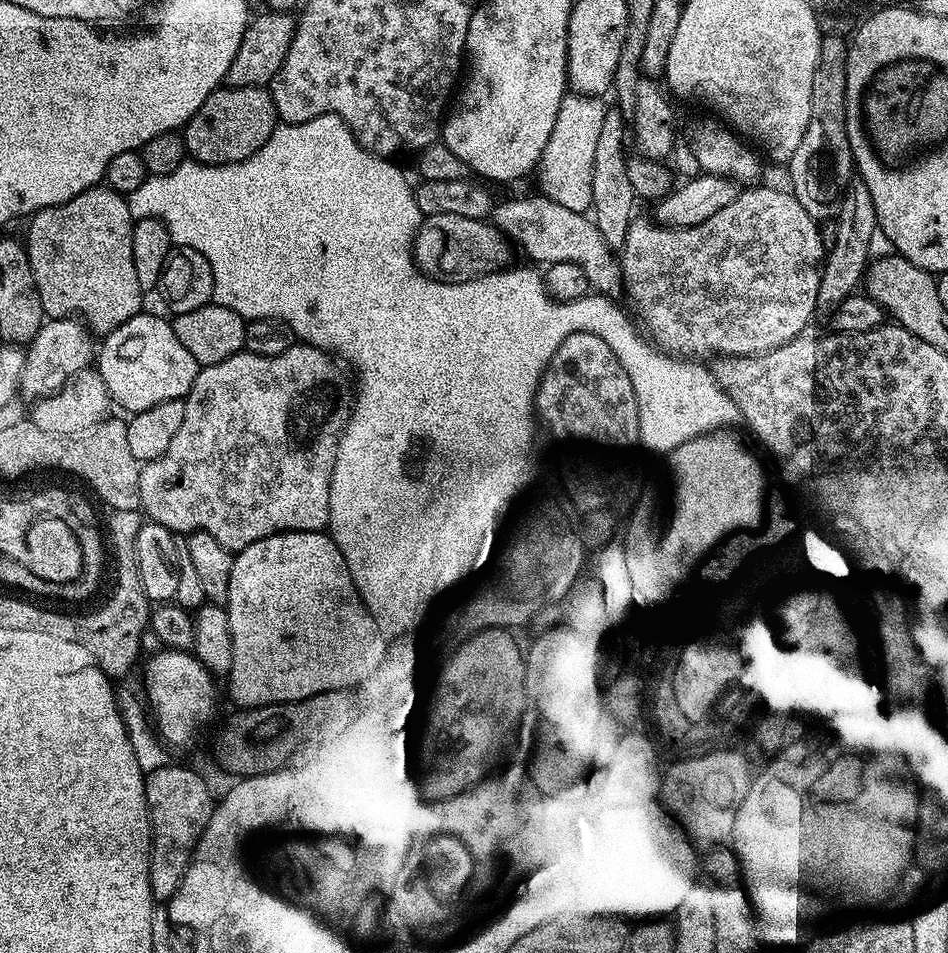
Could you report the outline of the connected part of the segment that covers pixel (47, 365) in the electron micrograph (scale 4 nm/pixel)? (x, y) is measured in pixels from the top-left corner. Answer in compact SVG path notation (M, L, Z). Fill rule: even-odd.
M65 318L62 320L49 319L41 324L36 332L36 337L27 345L24 354L24 369L22 370L22 378L20 379L19 395L25 396L28 402L35 402L41 396L53 396L62 385L70 378L74 378L74 374L85 371L89 367L88 364L94 360L94 344L92 348L93 337L90 335L87 327L79 319Z

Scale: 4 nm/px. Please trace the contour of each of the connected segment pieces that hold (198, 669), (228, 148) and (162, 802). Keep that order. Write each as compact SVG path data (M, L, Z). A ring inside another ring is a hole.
M159 650L144 664L144 692L148 695L147 711L152 711L151 719L154 721L154 731L169 749L188 748L196 740L203 724L212 720L216 712L216 684L213 673L208 671L201 660L188 650Z
M221 86L208 95L184 125L184 151L200 164L242 162L268 141L277 123L276 107L267 87Z
M169 762L144 777L148 821L152 827L148 850L148 877L152 899L167 902L178 890L184 872L200 840L206 822L212 816L214 796L208 793L208 784L192 768Z

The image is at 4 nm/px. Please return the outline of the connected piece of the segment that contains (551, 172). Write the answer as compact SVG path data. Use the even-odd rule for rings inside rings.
M565 95L556 115L554 130L550 130L550 140L540 155L539 191L549 200L566 206L566 210L587 213L592 208L594 149L598 146L598 134L602 134L606 111L604 102L599 96Z

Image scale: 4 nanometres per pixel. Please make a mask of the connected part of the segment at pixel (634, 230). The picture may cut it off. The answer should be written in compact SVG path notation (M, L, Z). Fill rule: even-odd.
M756 186L745 187L740 196L734 198L734 202L730 202L730 206L725 206L710 218L706 218L702 230L673 230L653 222L649 217L648 221L646 217L640 215L633 219L624 239L622 255L619 257L620 267L624 269L623 291L626 296L628 292L633 306L636 307L635 319L639 321L648 339L657 348L663 348L673 356L685 358L712 358L717 354L752 356L758 352L777 348L795 336L801 335L807 329L804 327L811 322L812 315L818 312L819 282L823 274L826 249L820 237L820 225L816 217L808 213L806 206L802 206L802 202L798 202L798 198L793 196L791 191L752 187Z

